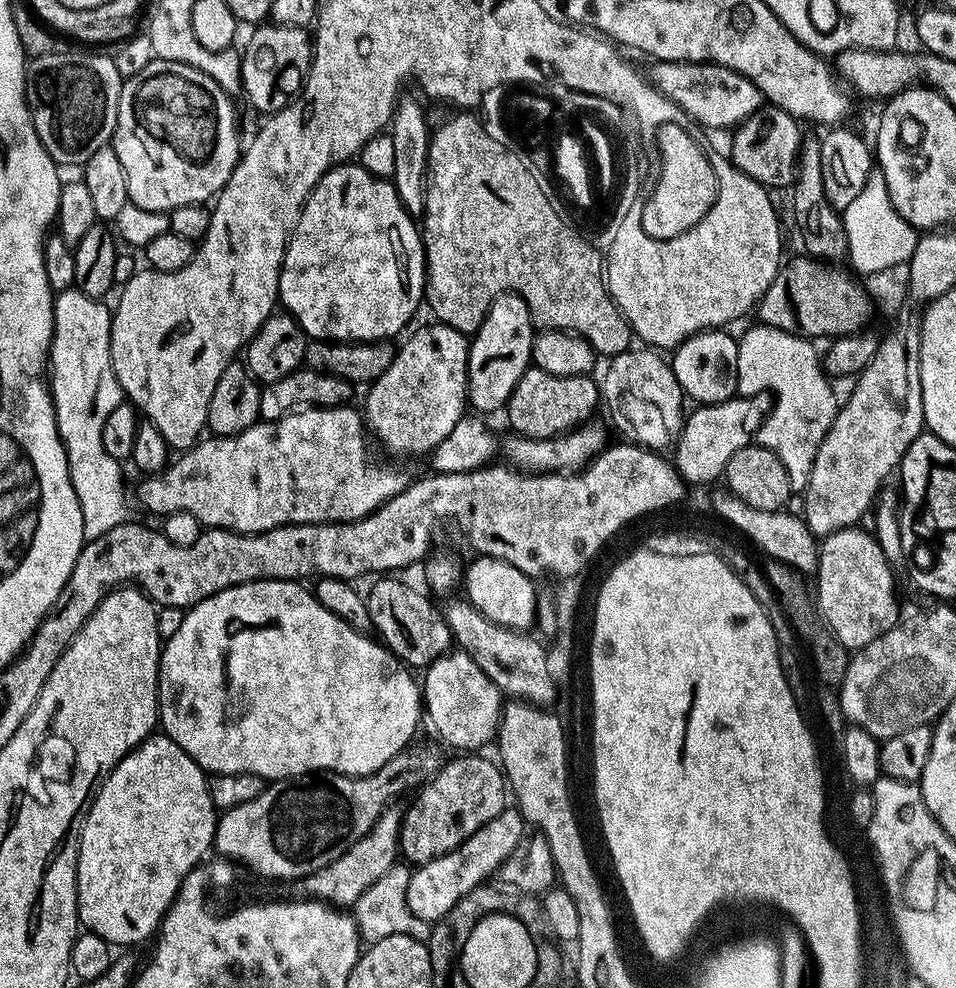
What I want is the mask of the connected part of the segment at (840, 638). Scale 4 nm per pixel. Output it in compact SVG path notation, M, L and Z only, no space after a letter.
M860 526L843 528L823 537L819 541L819 560L814 571L814 604L818 609L819 619L833 638L849 650L859 650L874 642L874 638L893 628L902 616L896 605L896 588L892 585L894 570L887 564L873 533L868 530L863 532L862 529Z

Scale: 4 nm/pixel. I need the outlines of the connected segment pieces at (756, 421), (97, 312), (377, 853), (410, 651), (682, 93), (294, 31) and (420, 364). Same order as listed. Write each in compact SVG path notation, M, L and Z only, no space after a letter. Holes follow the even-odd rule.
M759 392L753 396L736 394L732 399L722 401L721 404L693 407L693 412L689 411L683 421L679 440L674 445L676 471L689 485L708 484L711 480L719 481L724 475L728 459L738 454L738 450L753 443L760 424L767 418L771 408L772 400L766 392ZM724 424L728 424L728 428Z
M74 286L59 293L52 305L54 326L52 347L48 350L50 395L56 406L60 440L68 451L68 473L82 510L85 541L98 538L130 520L121 461L110 458L102 446L102 426L106 418L126 400L112 369L112 312L106 305L92 300Z
M385 811L376 821L376 825L366 835L359 837L337 860L330 862L325 868L318 869L312 875L303 877L302 884L309 892L305 893L309 897L331 902L336 906L355 905L359 896L397 863L402 816L399 811L397 813L392 811Z
M380 578L376 585L369 592L366 592L366 603L368 605L368 618L371 627L376 627L375 635L387 647L391 648L396 653L396 657L404 661L409 669L419 670L427 669L429 666L437 663L441 659L440 655L447 650L448 647L453 647L452 631L446 621L444 621L443 611L438 607L435 608L422 593L416 588L411 588L408 584L403 584L400 580L388 580L392 578Z
M657 60L649 63L646 76L657 92L674 102L691 120L705 130L712 128L735 129L750 114L762 106L758 86L742 74L717 64L695 64L685 60Z
M268 22L251 29L252 37L242 48L240 87L242 96L256 112L271 114L287 107L300 86L298 72L307 73L312 64L312 38L307 29L282 27Z
M431 322L420 328L408 341L397 347L390 370L370 385L368 396L362 405L362 420L368 428L392 452L413 452L420 456L435 452L439 444L458 426L468 404L468 345L469 337L463 332L439 322Z

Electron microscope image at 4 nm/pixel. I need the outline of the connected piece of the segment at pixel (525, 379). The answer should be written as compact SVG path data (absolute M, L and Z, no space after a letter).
M530 366L518 378L518 386L510 394L506 405L508 424L513 433L527 436L530 440L545 440L551 436L561 436L591 421L601 407L601 385L591 375L559 376L541 368Z

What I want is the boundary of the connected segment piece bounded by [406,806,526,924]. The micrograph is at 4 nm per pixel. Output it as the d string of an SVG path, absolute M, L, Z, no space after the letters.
M506 806L499 815L483 824L454 851L437 856L417 867L407 886L407 906L415 917L432 924L443 919L460 900L471 895L483 878L494 876L505 860L519 849L526 821L514 806Z

